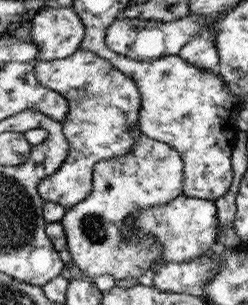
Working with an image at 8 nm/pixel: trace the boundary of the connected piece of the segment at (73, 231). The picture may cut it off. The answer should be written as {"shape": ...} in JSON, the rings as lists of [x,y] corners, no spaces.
{"shape":[[[142,135],[134,145],[132,153],[106,159],[94,167],[94,187],[89,198],[73,206],[59,221],[66,233],[68,251],[73,261],[84,272],[85,276],[94,279],[98,275],[112,275],[117,279],[128,279],[133,277],[138,279],[144,274],[160,257],[162,257],[163,246],[158,244],[160,237],[145,237],[143,233],[137,233],[136,237],[125,239],[124,219],[133,215],[133,212],[144,212],[156,207],[168,206],[184,195],[185,182],[185,162],[181,152],[170,147],[161,140],[150,139]]]}

